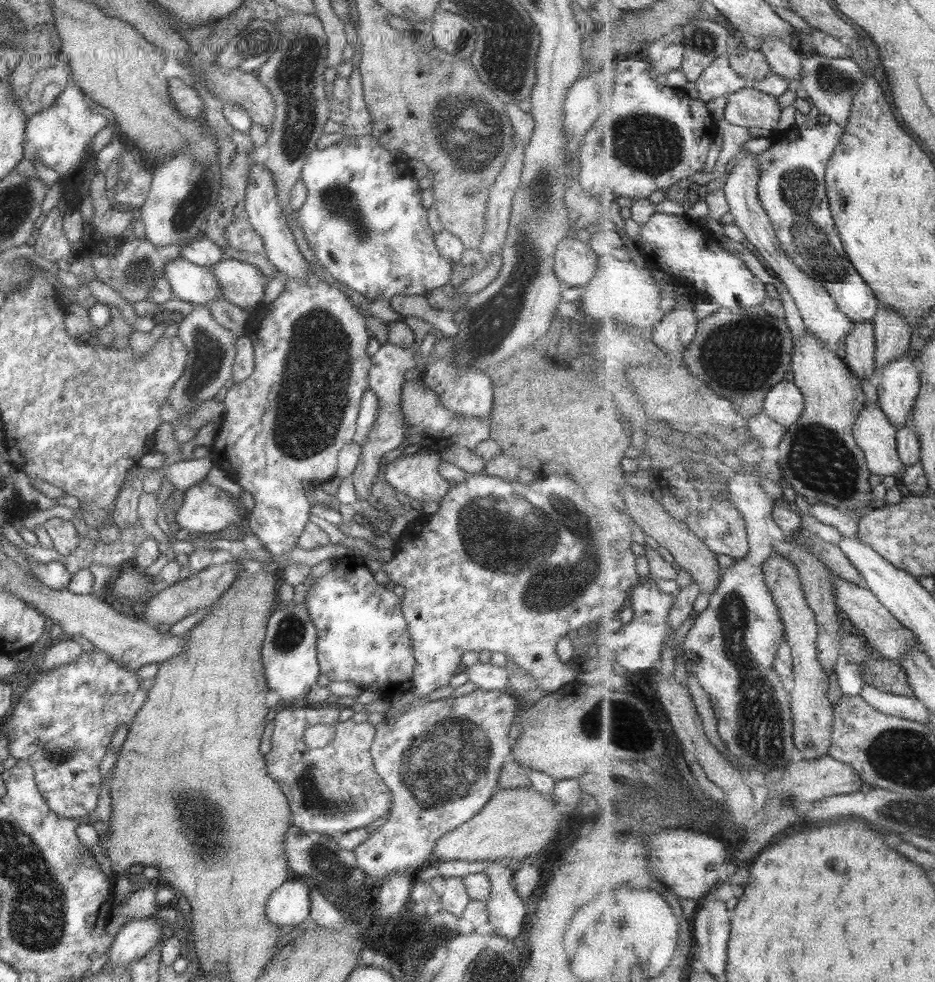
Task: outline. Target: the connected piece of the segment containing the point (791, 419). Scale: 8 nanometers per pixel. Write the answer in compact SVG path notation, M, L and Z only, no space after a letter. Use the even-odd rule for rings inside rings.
M791 379L775 385L764 400L764 411L775 422L789 428L800 420L805 408L806 397Z

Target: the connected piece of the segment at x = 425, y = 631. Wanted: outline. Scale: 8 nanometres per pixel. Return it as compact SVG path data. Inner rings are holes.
M481 474L467 477L449 488L447 494L444 494L437 503L438 508L435 513L416 515L413 521L407 523L395 542L393 556L382 564L381 569L393 584L405 588L404 595L400 597L400 611L407 626L414 660L408 689L415 694L417 700L447 685L449 680L457 675L463 654L480 653L483 650L503 654L507 661L513 662L517 668L525 670L535 679L537 683L535 688L546 693L553 693L567 682L574 680L576 666L571 662L561 664L555 652L555 645L559 639L573 636L582 641L586 634L597 627L614 625L616 615L629 604L631 591L641 582L641 575L636 567L637 561L641 558L640 550L636 546L637 532L629 524L625 524L623 528L599 528L603 524L599 524L599 512L595 510L595 506L591 506L591 497L592 495L587 490L581 490L575 482L561 478L561 476L547 476L545 480L535 478L531 483L525 484L519 483L518 480L507 482L501 478Z

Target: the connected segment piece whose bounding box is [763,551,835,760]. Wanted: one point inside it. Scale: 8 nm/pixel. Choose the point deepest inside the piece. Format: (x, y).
(814, 719)

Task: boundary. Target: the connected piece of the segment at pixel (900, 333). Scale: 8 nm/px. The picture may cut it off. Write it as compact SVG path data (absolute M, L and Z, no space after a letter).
M879 303L878 313L872 321L876 334L876 368L882 368L909 352L913 326L894 308Z

